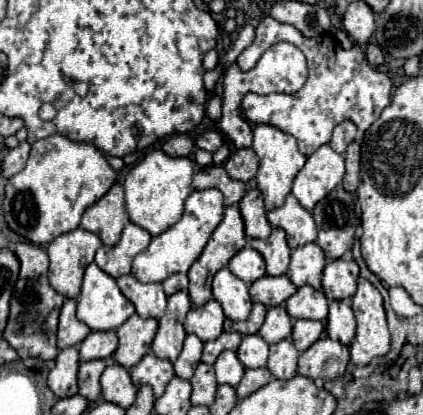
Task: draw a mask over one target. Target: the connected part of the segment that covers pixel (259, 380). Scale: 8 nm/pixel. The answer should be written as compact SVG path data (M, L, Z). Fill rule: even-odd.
M259 367L259 369L245 369L245 375L239 383L239 387L235 389L237 399L245 399L247 395L251 395L253 391L261 389L263 385L267 385L271 381L271 373L267 367Z

